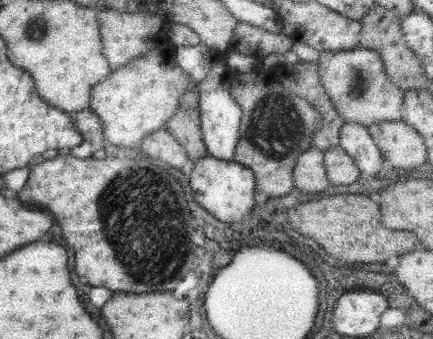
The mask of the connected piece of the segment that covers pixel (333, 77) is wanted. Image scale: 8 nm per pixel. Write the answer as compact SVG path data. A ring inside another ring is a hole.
M363 47L341 52L323 51L318 56L318 76L326 100L344 123L358 123L367 127L382 121L401 120L406 93L391 84L383 62L375 51Z

